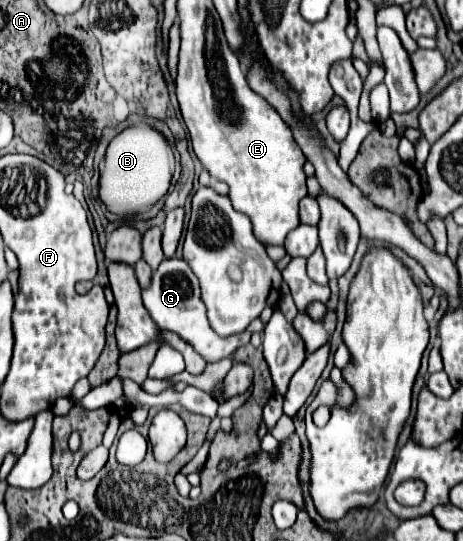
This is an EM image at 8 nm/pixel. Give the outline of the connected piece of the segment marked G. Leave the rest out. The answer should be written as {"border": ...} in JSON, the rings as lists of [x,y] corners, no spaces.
{"border":[[[176,257],[164,259],[160,263],[160,267],[152,273],[150,285],[146,289],[142,289],[142,301],[144,301],[144,307],[148,309],[150,317],[154,319],[154,323],[160,329],[174,331],[174,333],[182,335],[186,341],[190,341],[190,345],[194,345],[194,349],[202,357],[206,357],[208,363],[220,361],[224,357],[230,357],[238,347],[242,347],[242,345],[246,345],[250,341],[250,335],[254,331],[260,333],[264,329],[262,321],[254,319],[250,323],[248,331],[244,331],[240,335],[232,335],[232,337],[220,337],[208,323],[206,307],[200,301],[200,287],[198,287],[196,275],[192,273],[192,269],[188,267],[188,263],[184,259],[176,259]]]}

